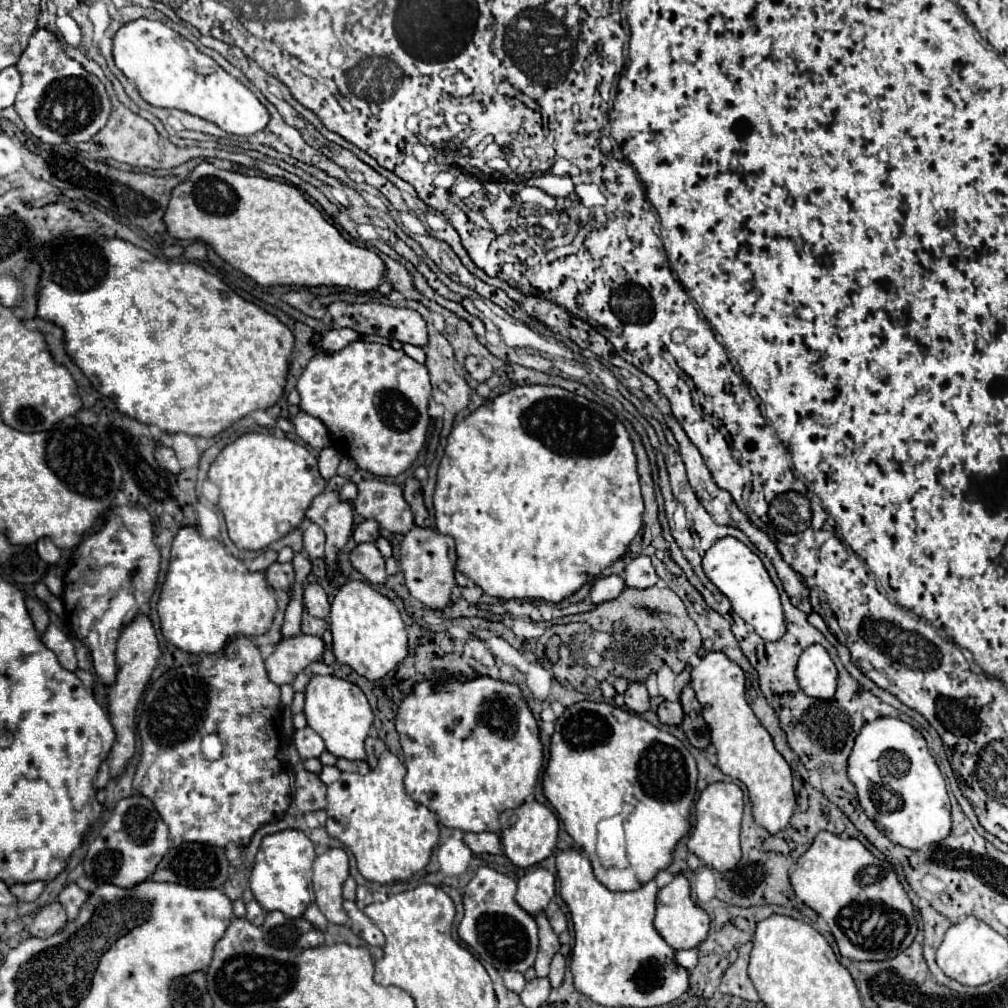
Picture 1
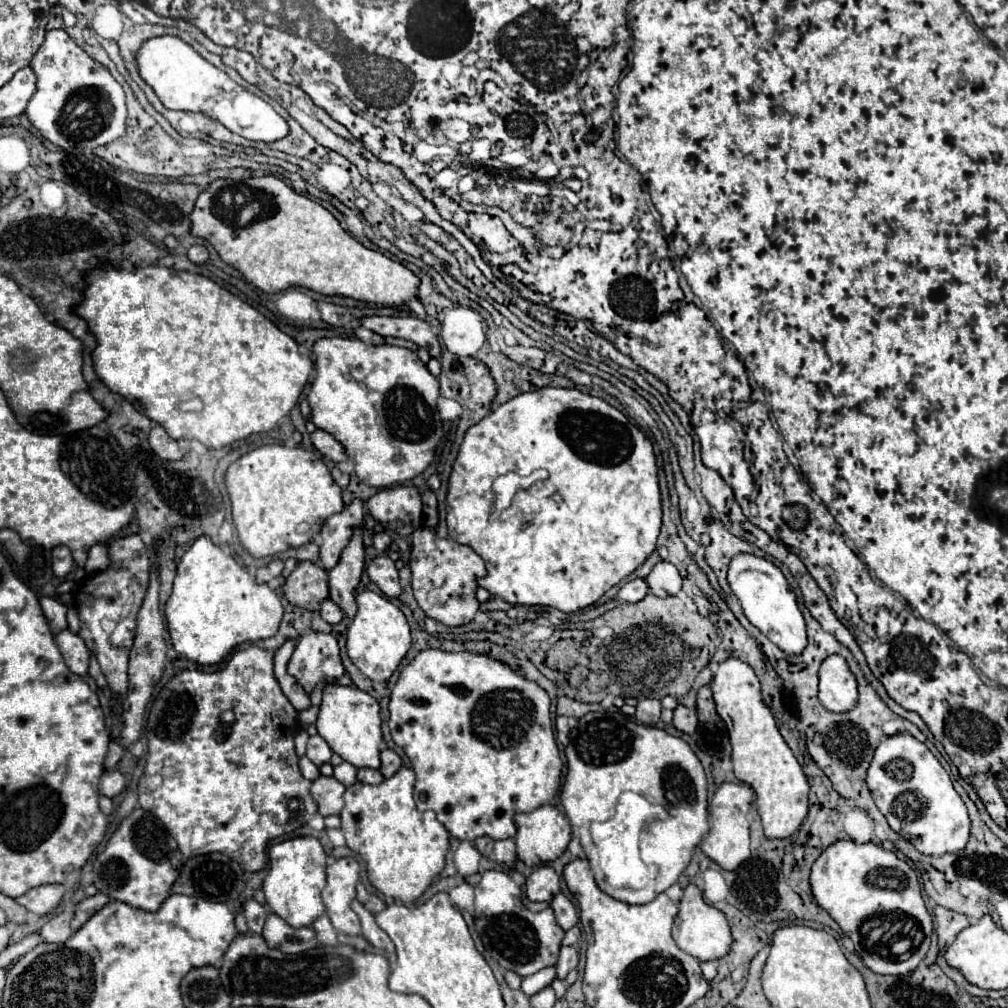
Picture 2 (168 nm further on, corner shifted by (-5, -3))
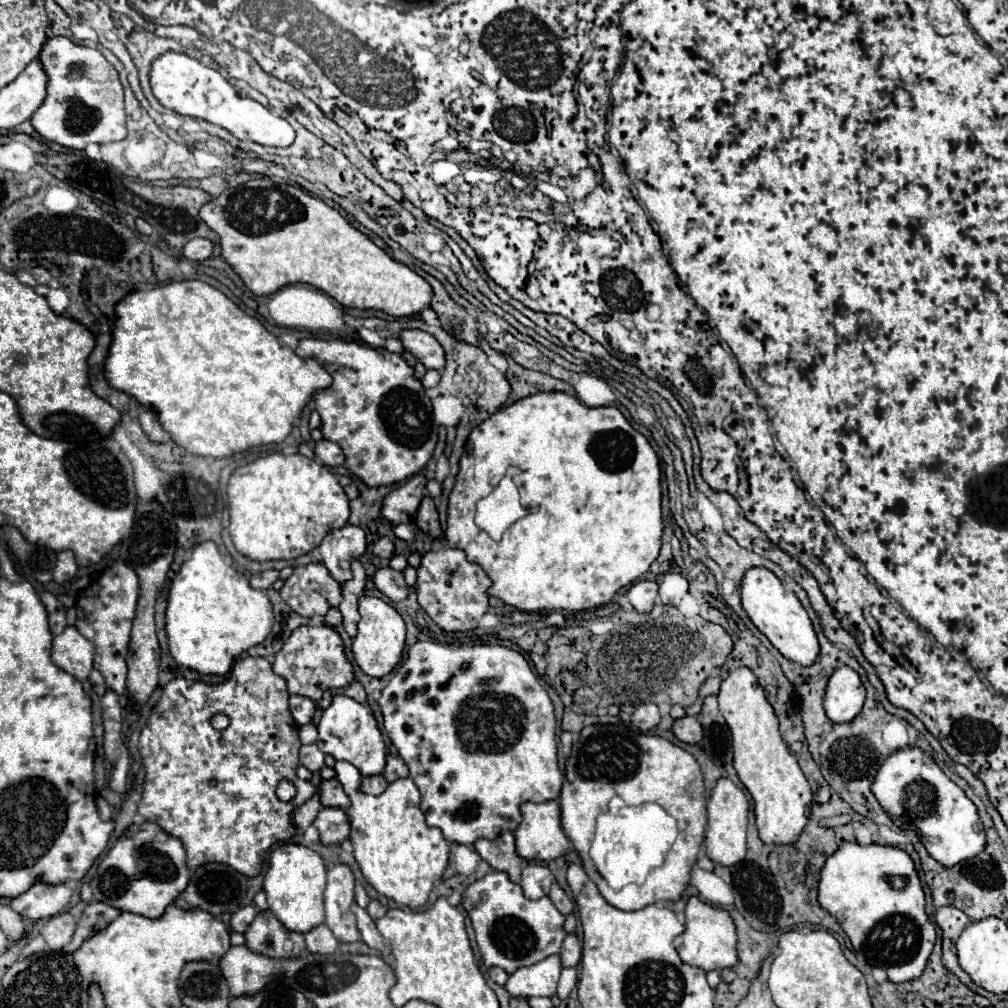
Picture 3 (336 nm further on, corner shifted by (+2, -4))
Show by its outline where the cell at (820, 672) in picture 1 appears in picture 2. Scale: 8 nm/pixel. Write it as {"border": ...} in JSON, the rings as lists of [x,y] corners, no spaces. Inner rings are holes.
{"border":[[[831,655],[819,669],[819,701],[827,711],[843,713],[857,703],[857,679],[841,655]]]}

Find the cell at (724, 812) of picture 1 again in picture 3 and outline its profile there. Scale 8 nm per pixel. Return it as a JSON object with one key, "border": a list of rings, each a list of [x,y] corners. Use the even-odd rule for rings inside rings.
{"border":[[[720,778],[708,798],[708,828],[704,836],[704,850],[714,864],[734,866],[746,856],[746,824],[748,824],[748,798],[742,788],[732,780]]]}

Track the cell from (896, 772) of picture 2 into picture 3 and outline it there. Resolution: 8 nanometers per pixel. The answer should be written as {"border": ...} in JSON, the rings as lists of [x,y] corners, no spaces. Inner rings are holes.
{"border":[[[908,746],[894,750],[880,764],[870,790],[892,822],[902,830],[916,830],[928,854],[942,866],[954,866],[984,850],[986,834],[976,814],[976,806],[966,798],[960,786],[948,780],[932,756],[922,748]]]}

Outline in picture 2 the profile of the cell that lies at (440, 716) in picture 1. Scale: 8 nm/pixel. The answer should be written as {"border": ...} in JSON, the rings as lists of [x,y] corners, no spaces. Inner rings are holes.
{"border":[[[425,649],[419,651],[417,657],[401,671],[395,689],[391,691],[391,699],[389,699],[389,729],[391,729],[391,737],[393,741],[405,751],[405,755],[411,761],[411,769],[417,775],[417,783],[415,783],[415,803],[419,811],[435,811],[437,819],[447,827],[447,831],[457,837],[457,839],[465,839],[465,841],[475,841],[477,837],[491,837],[491,839],[507,839],[513,837],[517,833],[515,821],[513,817],[517,813],[527,813],[533,811],[545,803],[549,803],[561,787],[561,771],[563,771],[563,761],[559,757],[559,749],[555,743],[555,735],[553,735],[553,723],[551,723],[551,699],[545,693],[545,689],[541,689],[537,683],[525,679],[517,667],[511,667],[503,661],[497,661],[489,655],[481,655],[481,653],[471,653],[471,651],[459,651],[459,653],[449,653],[449,651],[441,651],[441,649]]]}

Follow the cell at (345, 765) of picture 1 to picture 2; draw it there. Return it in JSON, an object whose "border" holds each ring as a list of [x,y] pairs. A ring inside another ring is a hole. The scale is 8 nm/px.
{"border":[[[359,769],[359,773],[357,773],[357,779],[361,781],[361,783],[369,783],[369,785],[379,785],[385,777],[381,775],[381,771],[379,769]]]}

